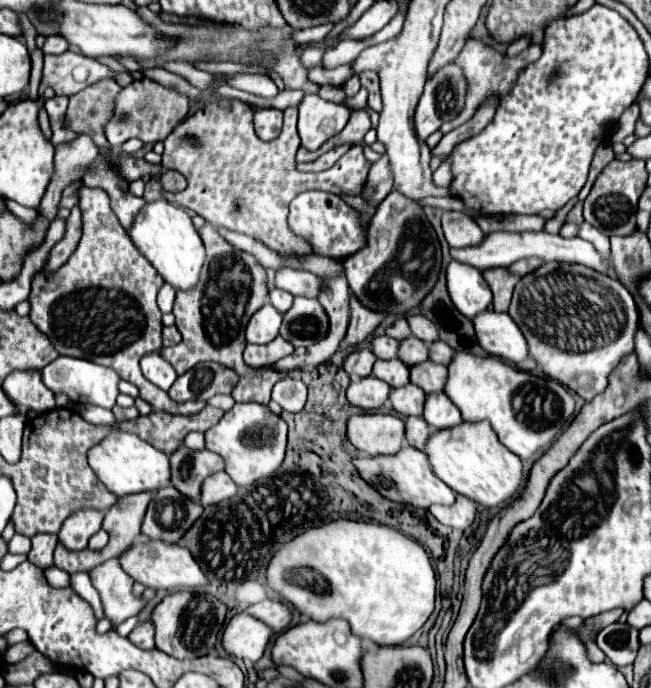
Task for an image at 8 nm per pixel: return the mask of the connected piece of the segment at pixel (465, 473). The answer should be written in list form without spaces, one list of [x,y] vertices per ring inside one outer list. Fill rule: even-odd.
[[[487,421],[461,423],[451,429],[433,431],[425,443],[425,455],[433,473],[453,491],[477,501],[483,507],[495,507],[515,495],[521,483],[521,459],[507,451]]]

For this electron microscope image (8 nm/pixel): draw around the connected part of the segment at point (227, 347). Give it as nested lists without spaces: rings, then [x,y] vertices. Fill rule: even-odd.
[[[205,223],[199,229],[199,235],[203,239],[207,259],[199,273],[199,281],[189,291],[177,291],[173,315],[175,325],[183,335],[183,341],[169,349],[169,361],[171,365],[181,365],[183,355],[187,351],[193,353],[197,349],[197,337],[201,337],[201,357],[203,361],[217,361],[225,367],[235,369],[235,373],[241,377],[237,387],[233,389],[233,399],[237,403],[255,401],[267,405],[271,399],[271,389],[277,383],[279,377],[285,377],[285,373],[277,373],[273,369],[253,369],[245,365],[243,361],[243,349],[245,349],[245,327],[251,319],[251,315],[261,309],[267,301],[267,273],[257,263],[257,259],[251,253],[237,251],[231,243],[227,243],[213,225]]]

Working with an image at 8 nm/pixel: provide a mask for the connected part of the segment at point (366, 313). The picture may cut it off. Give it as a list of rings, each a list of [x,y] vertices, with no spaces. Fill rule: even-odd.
[[[351,293],[351,319],[349,319],[349,333],[345,335],[343,345],[357,345],[365,337],[373,333],[373,329],[383,321],[383,313],[371,311],[359,303],[359,299]]]

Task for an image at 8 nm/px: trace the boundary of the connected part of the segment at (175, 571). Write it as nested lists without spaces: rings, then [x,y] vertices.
[[[147,541],[147,543],[133,543],[123,555],[119,555],[119,565],[127,575],[131,575],[137,583],[151,587],[151,589],[167,589],[175,591],[179,587],[201,587],[207,585],[207,579],[189,553],[189,549],[181,545],[169,545],[163,541]]]

